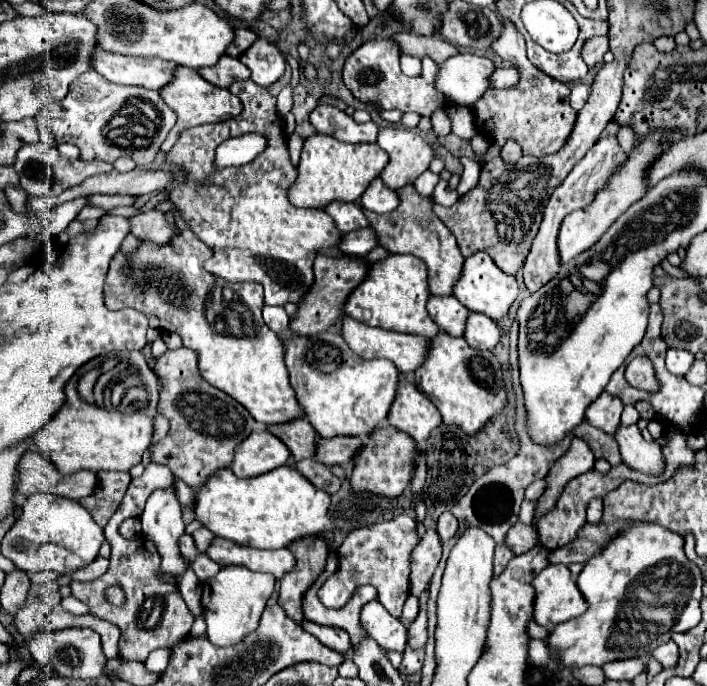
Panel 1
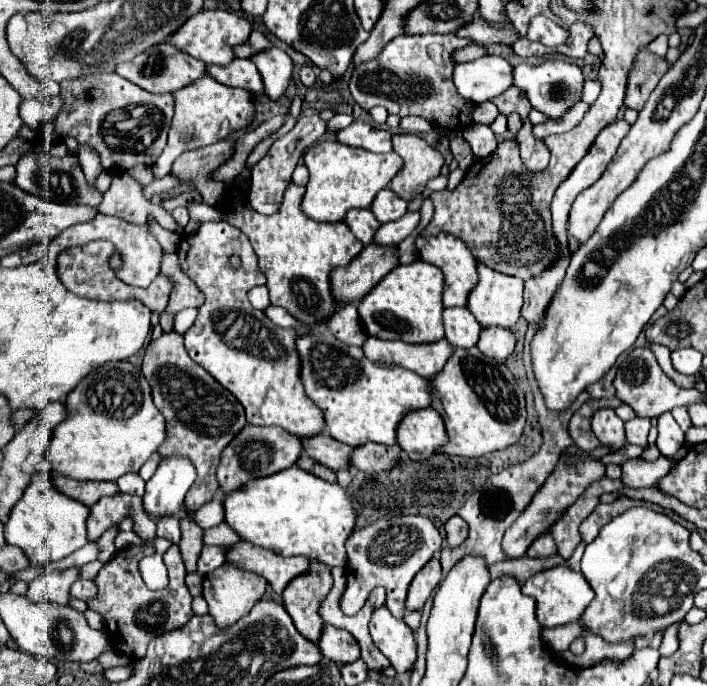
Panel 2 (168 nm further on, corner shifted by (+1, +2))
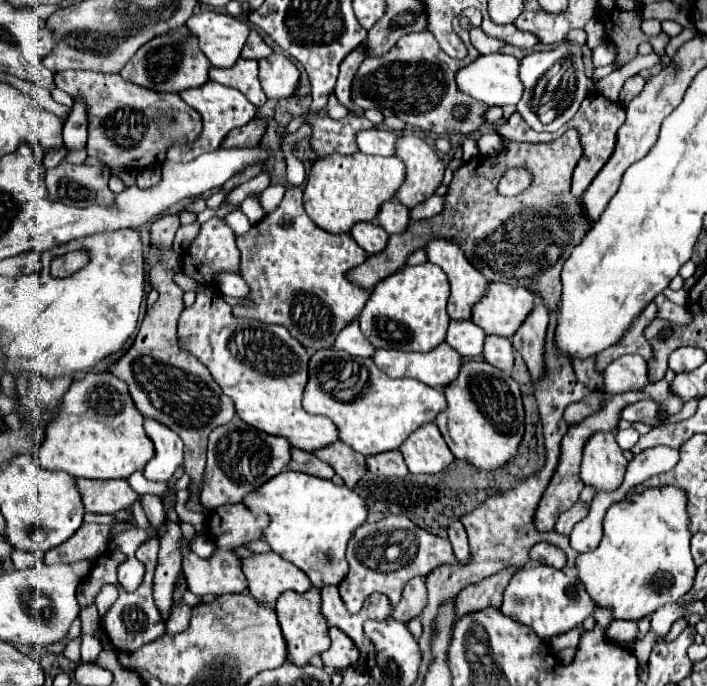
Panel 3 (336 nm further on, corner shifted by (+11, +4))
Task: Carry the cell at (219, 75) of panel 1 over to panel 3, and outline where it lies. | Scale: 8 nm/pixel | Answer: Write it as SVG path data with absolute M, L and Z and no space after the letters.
M239 58L233 68L211 68L209 78L223 86L233 86L235 90L243 92L259 108L267 102L267 96L257 76L257 60Z

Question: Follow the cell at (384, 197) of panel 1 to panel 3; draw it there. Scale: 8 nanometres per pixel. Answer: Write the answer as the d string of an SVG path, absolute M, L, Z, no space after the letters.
M389 200L385 206L381 206L375 222L383 226L389 234L401 234L405 232L405 228L409 228L409 222L411 222L409 208L405 208L397 200Z

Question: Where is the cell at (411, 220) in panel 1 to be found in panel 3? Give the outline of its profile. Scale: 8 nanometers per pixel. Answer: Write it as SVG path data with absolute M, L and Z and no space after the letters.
M433 240L425 248L429 262L437 264L451 282L451 298L449 298L449 316L451 320L469 320L473 304L485 296L489 288L489 280L473 268L457 244L449 240Z

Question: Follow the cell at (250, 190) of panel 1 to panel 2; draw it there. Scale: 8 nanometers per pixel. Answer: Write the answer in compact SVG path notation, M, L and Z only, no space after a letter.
M233 182L233 190L223 196L223 220L237 226L253 244L259 260L259 268L267 278L267 288L273 306L289 310L295 318L315 324L329 318L337 304L329 290L329 272L335 266L349 264L363 248L363 244L351 234L345 222L315 222L301 210L301 198L305 188L289 182L279 210L271 216L263 216L251 208L247 200L247 188Z

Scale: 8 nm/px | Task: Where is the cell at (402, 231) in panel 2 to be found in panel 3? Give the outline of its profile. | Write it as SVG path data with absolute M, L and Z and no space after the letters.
M431 196L429 200L425 200L423 204L419 204L417 208L411 210L411 218L413 220L431 218L443 210L443 204L445 204L445 196Z

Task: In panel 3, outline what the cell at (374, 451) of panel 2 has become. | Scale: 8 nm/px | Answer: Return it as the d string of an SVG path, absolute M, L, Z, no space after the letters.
M399 450L369 456L367 466L369 466L369 472L373 472L377 476L399 476L399 478L403 478L409 472Z

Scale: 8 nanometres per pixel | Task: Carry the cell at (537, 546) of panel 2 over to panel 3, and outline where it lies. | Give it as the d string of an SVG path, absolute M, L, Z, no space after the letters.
M539 542L531 548L531 560L535 564L547 564L553 568L563 568L567 564L567 556L565 552L561 552L557 546L549 544L549 542Z

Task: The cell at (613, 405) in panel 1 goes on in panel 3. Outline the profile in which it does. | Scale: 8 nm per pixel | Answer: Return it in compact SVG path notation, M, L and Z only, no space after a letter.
M597 432L583 450L581 480L595 492L613 492L623 484L627 458L615 442L615 434Z

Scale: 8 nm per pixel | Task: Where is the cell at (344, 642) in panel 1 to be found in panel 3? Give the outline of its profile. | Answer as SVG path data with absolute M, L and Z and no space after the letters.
M329 628L329 638L331 638L331 646L321 654L325 666L343 670L359 660L359 648L353 644L353 640L347 634L343 634L337 628Z

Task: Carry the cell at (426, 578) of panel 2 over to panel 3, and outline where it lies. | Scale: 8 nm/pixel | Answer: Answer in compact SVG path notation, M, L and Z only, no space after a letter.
M413 578L407 582L405 590L403 590L403 598L401 602L393 608L393 620L399 622L409 622L413 618L417 618L423 608L425 608L425 600L427 600L427 590L425 590L425 580L423 578Z

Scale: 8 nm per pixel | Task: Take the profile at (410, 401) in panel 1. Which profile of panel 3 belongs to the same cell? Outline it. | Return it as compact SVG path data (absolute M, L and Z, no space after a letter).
M435 424L415 430L399 450L411 474L437 474L455 460Z

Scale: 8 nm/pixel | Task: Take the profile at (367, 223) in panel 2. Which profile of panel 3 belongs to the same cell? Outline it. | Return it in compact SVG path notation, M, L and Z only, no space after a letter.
M373 222L355 224L353 230L351 230L351 236L371 256L377 254L377 252L383 252L385 244L389 240L389 234L379 224L373 224Z

